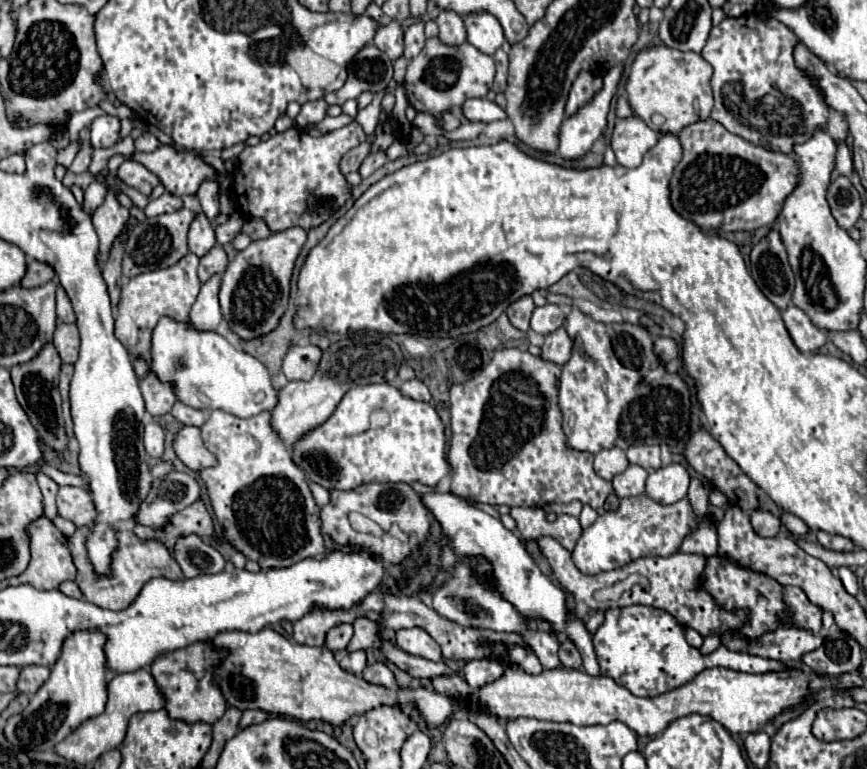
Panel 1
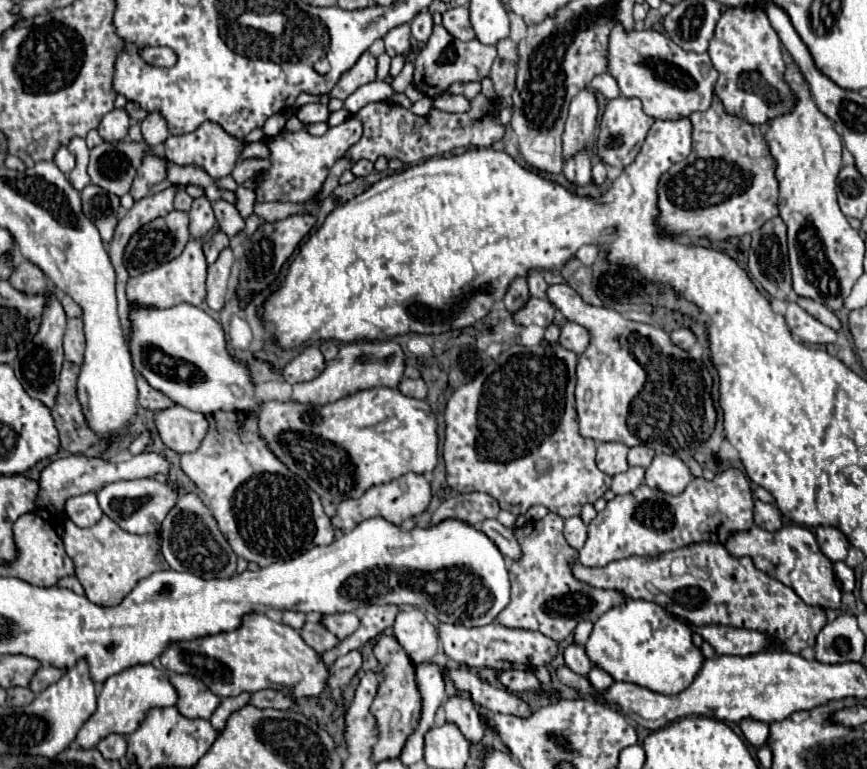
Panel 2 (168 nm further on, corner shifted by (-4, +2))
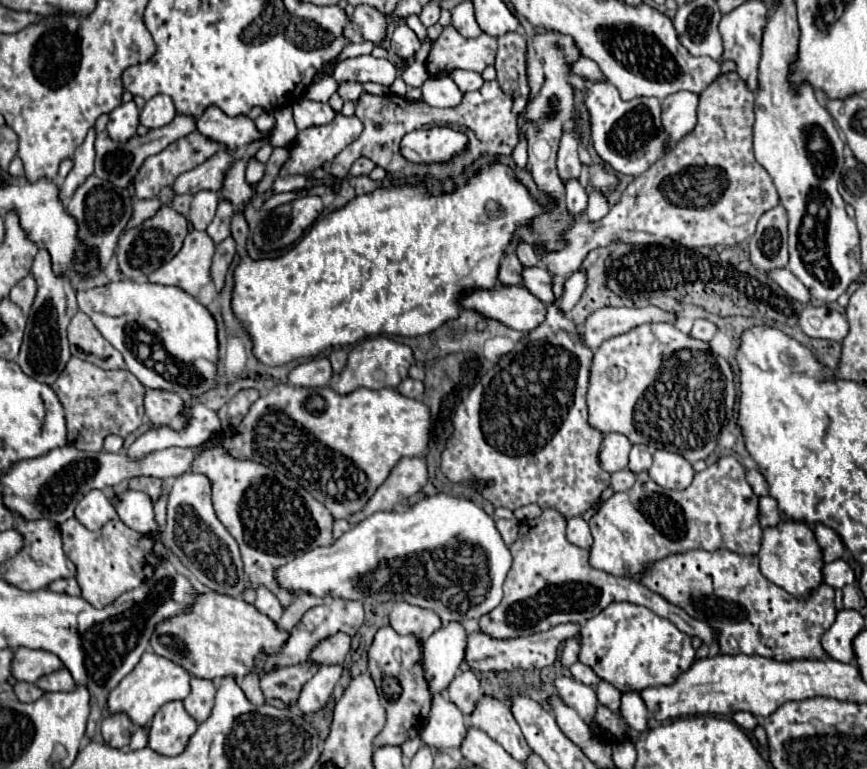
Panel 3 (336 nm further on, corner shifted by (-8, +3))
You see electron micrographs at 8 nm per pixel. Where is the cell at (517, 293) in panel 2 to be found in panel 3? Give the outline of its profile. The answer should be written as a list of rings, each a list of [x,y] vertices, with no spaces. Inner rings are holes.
[[[514,251],[504,255],[504,259],[500,263],[500,269],[498,269],[498,279],[504,285],[520,285],[520,281],[522,281],[522,263],[518,261]]]

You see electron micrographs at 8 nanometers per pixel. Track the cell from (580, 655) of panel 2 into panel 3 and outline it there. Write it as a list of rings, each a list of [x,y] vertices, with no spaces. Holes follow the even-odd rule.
[[[580,661],[570,667],[570,673],[572,673],[572,677],[574,677],[576,681],[580,681],[580,683],[584,683],[584,685],[596,687],[596,685],[600,683],[600,677],[598,677],[588,665],[582,665]]]

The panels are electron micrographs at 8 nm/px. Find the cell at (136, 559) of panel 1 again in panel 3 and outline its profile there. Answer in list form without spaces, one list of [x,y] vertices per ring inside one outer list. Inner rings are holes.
[[[72,517],[60,525],[60,533],[64,553],[76,565],[76,581],[82,589],[82,599],[96,609],[142,585],[148,577],[152,577],[150,571],[158,565],[158,559],[152,555],[154,541],[150,535],[142,535],[126,527],[120,519],[108,521],[100,531],[90,531],[76,517]]]

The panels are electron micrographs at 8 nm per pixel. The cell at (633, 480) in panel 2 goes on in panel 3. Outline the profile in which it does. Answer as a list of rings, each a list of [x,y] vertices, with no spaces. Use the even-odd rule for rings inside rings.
[[[622,469],[622,471],[612,473],[612,483],[610,483],[610,487],[612,487],[614,491],[628,491],[628,489],[634,485],[634,481],[636,481],[636,475],[630,473],[630,469]]]

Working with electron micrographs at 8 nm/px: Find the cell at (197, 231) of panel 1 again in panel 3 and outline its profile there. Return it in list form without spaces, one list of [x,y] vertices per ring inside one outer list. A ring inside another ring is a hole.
[[[216,191],[196,193],[194,201],[192,201],[192,207],[190,207],[190,215],[188,215],[194,229],[204,231],[208,227],[208,223],[214,219],[216,207],[218,207],[218,193]]]

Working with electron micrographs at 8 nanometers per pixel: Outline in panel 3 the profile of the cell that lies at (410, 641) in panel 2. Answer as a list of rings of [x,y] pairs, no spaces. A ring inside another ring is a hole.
[[[398,601],[390,611],[390,625],[396,633],[400,635],[414,633],[424,643],[426,637],[430,637],[430,633],[434,633],[434,629],[438,629],[438,625],[442,623],[434,611],[410,605],[406,601]]]

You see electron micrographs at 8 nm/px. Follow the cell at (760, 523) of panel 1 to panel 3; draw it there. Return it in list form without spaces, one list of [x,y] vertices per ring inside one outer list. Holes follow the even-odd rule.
[[[760,497],[758,519],[760,519],[762,527],[774,527],[780,521],[780,511],[778,511],[774,497]]]

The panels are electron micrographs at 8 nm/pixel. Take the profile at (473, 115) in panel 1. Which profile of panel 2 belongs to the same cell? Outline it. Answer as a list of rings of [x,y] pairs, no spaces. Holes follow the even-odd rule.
[[[446,92],[446,94],[438,96],[438,98],[434,98],[432,104],[434,104],[434,108],[444,110],[444,112],[468,112],[470,110],[470,100],[466,96],[462,96],[462,94],[460,96],[450,96]]]

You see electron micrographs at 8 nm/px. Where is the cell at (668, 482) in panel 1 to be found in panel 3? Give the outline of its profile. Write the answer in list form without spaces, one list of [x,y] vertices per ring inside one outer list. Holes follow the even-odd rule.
[[[656,451],[648,475],[664,489],[686,489],[694,477],[694,469],[678,453]]]

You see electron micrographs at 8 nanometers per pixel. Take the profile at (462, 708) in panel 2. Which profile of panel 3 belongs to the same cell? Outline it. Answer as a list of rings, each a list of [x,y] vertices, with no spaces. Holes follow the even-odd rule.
[[[472,669],[468,671],[460,671],[452,683],[448,685],[446,689],[446,695],[450,701],[454,701],[458,705],[458,709],[462,709],[464,715],[470,715],[470,709],[474,709],[478,697],[482,695],[482,689],[480,689],[480,681],[478,677],[474,675]]]

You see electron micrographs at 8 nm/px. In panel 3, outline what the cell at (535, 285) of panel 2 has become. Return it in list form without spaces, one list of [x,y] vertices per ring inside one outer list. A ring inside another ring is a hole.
[[[518,241],[518,245],[516,245],[516,255],[518,255],[518,259],[520,259],[524,265],[536,265],[536,263],[538,263],[538,257],[536,257],[532,245],[528,245],[526,241]]]

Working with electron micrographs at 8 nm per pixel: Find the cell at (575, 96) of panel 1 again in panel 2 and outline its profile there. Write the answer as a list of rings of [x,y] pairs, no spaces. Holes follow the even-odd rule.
[[[584,88],[574,96],[574,100],[570,104],[566,130],[564,130],[564,136],[562,136],[562,140],[564,140],[564,158],[570,158],[578,150],[586,148],[594,138],[596,126],[598,126],[596,90]]]

